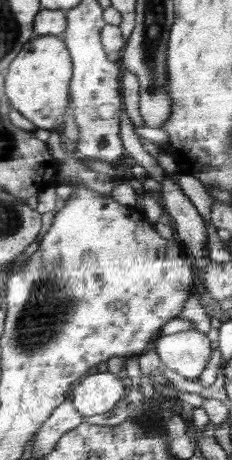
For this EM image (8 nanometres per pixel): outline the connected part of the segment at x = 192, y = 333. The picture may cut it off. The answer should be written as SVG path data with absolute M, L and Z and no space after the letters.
M191 328L157 337L156 351L162 368L173 369L183 377L197 380L209 361L209 338Z

